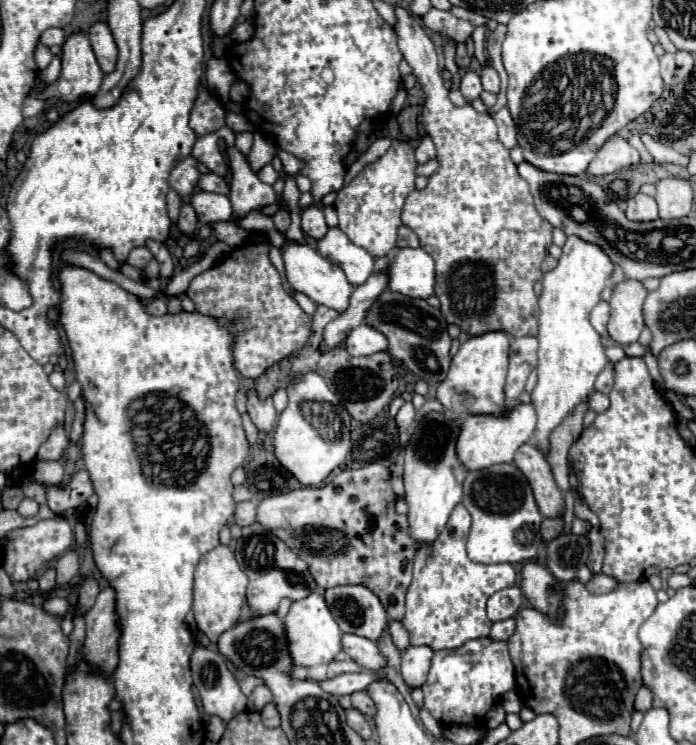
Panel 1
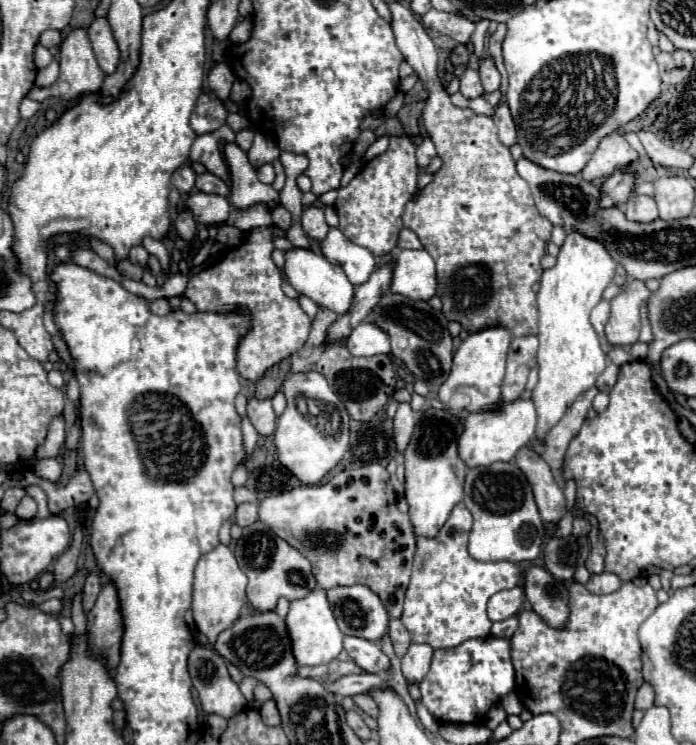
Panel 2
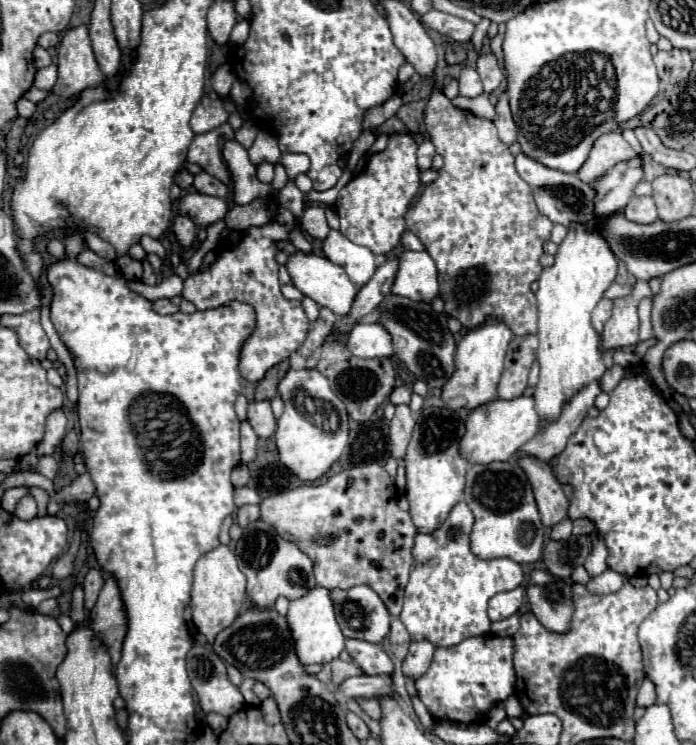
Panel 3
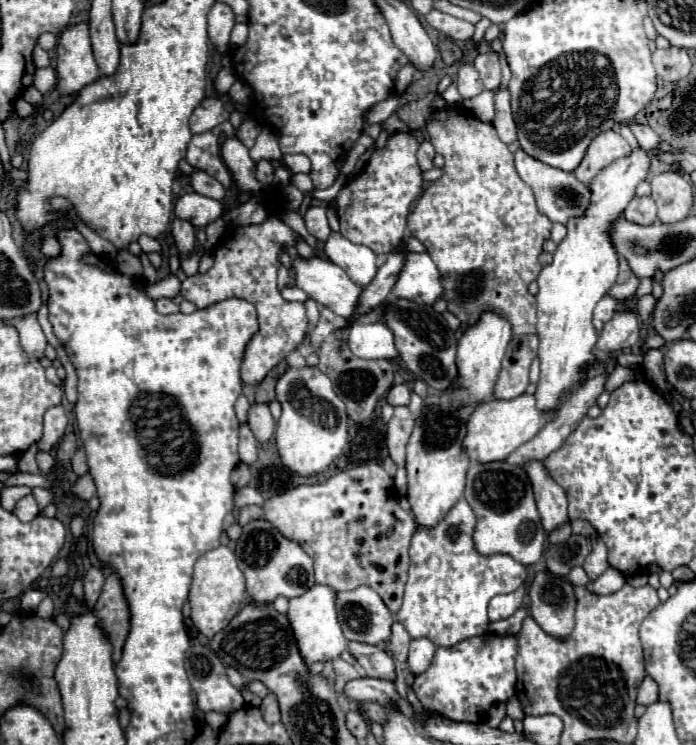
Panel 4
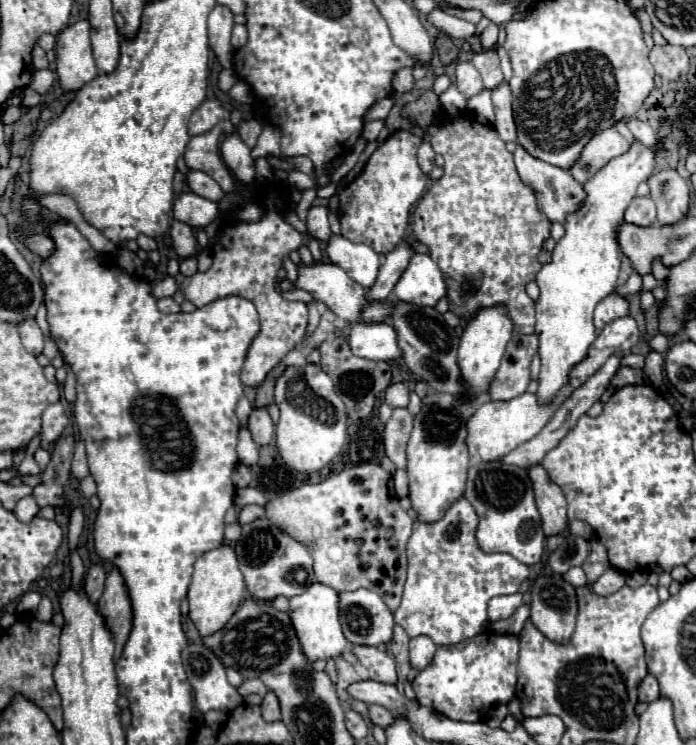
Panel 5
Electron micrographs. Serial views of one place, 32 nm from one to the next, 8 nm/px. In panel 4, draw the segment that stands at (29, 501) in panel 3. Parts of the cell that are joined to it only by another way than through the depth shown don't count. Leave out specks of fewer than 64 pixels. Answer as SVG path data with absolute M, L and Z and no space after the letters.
M24 496L18 504L16 504L16 510L14 514L22 520L22 522L30 522L34 516L38 516L38 504L34 500L34 496Z

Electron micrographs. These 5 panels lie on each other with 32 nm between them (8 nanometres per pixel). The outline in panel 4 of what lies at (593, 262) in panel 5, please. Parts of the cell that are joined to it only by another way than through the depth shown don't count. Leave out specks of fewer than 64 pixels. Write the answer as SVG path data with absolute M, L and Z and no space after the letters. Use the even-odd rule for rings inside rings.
M634 148L628 156L614 160L608 168L604 168L602 172L598 172L592 182L588 184L588 190L592 192L590 196L590 206L586 208L586 212L582 216L576 216L572 220L568 220L566 224L566 238L556 246L554 252L554 260L552 264L544 266L542 272L538 274L538 286L540 292L536 296L538 300L538 324L536 324L536 336L540 338L540 348L538 348L538 358L540 358L540 380L538 380L538 388L536 388L536 406L540 410L556 410L560 406L560 398L568 392L572 392L576 386L580 386L584 380L596 376L602 372L604 364L596 362L592 350L594 344L598 340L596 328L592 324L592 310L594 306L600 302L600 298L604 298L610 288L616 284L618 278L618 256L616 256L616 248L612 244L612 224L622 218L624 208L628 206L628 202L634 198L636 194L636 186L646 180L648 172L650 172L650 152L646 152L644 148ZM588 366L588 374L580 374L580 370Z

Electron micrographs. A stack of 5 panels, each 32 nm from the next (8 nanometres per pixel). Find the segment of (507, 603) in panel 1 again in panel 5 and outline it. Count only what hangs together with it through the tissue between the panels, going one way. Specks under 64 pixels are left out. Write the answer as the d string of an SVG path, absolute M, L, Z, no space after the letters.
M524 581L518 594L512 594L512 596L494 596L490 602L488 602L488 618L494 622L494 620L502 620L502 618L510 618L514 614L514 610L523 604L523 595L526 591L529 591L531 587L530 581Z

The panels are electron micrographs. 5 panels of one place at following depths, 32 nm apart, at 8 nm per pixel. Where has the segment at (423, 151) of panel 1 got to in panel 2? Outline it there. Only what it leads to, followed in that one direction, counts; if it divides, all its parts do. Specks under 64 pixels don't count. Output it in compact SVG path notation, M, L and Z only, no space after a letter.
M424 138L424 142L422 142L422 144L418 146L418 150L416 150L418 166L420 166L420 168L426 168L434 156L436 156L436 148L434 148L432 140L430 140L430 138Z

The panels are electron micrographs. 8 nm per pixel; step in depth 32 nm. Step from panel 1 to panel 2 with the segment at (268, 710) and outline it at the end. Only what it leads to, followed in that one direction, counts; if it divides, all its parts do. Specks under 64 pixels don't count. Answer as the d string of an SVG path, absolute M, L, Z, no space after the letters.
M266 700L260 708L260 714L262 714L264 724L268 724L268 726L278 726L280 724L280 714L278 714L278 708L276 708L274 700Z

